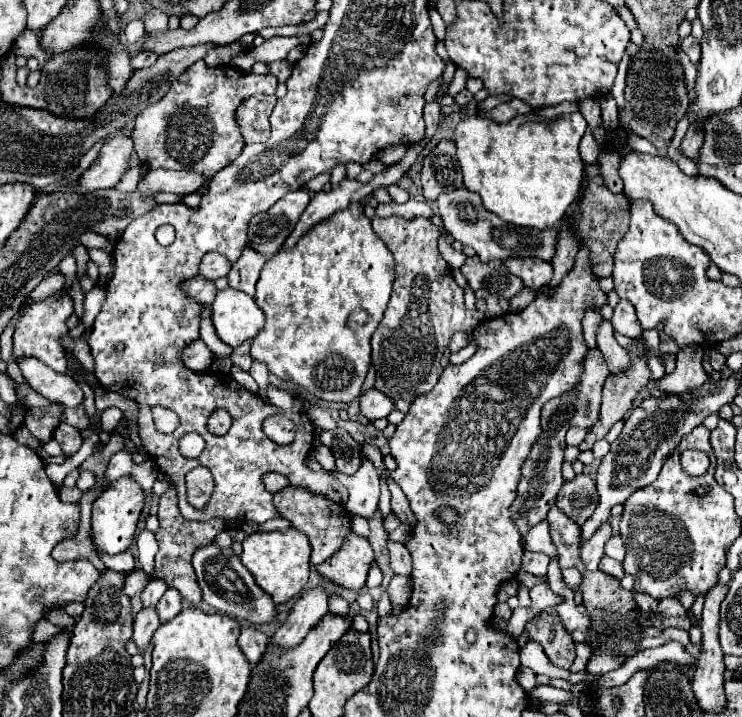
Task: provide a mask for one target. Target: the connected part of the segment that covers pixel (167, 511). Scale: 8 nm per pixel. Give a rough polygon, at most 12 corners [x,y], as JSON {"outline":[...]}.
{"outline":[[172,486],[160,498],[160,550],[154,578],[192,606],[202,592],[196,548],[224,530],[222,520],[192,522],[178,512]]}

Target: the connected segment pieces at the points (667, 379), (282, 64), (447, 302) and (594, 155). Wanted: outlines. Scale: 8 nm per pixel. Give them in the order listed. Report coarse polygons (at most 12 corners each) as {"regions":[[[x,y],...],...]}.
{"regions":[[[680,348],[674,372],[658,380],[678,396],[712,380],[702,368],[704,348]],[[288,60],[266,64],[270,74],[284,84],[292,64]],[[374,218],[396,260],[372,336],[376,388],[414,400],[448,366],[464,306],[426,218]],[[588,130],[580,142],[582,160],[588,164],[598,162],[600,148]]]}

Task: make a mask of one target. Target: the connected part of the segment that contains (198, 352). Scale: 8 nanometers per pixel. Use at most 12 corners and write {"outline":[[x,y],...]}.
{"outline":[[202,340],[182,352],[186,368],[202,372],[210,368],[212,354]]}

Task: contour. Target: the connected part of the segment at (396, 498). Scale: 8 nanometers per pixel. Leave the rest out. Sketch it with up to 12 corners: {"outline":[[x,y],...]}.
{"outline":[[390,475],[392,512],[402,524],[413,529],[416,517],[409,502]]}

